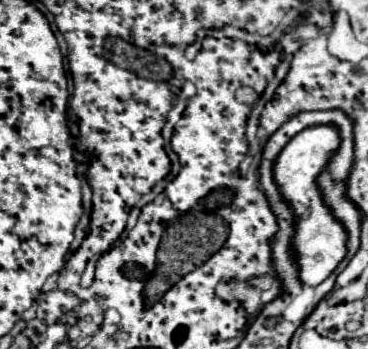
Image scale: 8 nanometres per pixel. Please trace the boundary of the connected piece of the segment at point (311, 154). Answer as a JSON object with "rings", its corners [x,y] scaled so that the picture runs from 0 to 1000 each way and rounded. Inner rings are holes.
{"rings":[[[845,361],[791,395],[742,481],[764,556],[802,602],[807,648],[796,705],[818,762],[818,802],[840,819],[872,814],[943,728],[943,653],[921,636],[921,625],[910,625],[910,613],[899,613],[899,596],[878,579],[878,556],[867,556],[861,527],[878,476],[889,476],[889,453],[910,441],[910,418],[921,418],[921,372],[910,372],[910,361]]]}

